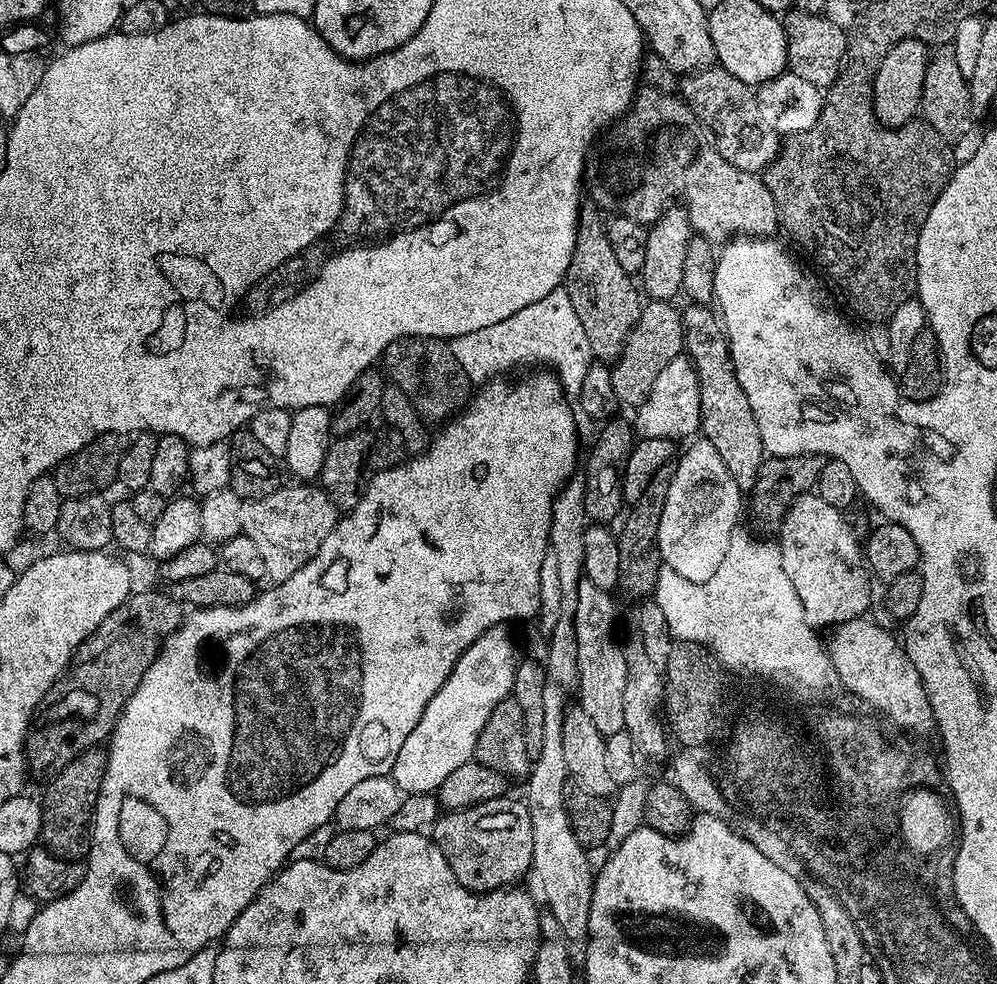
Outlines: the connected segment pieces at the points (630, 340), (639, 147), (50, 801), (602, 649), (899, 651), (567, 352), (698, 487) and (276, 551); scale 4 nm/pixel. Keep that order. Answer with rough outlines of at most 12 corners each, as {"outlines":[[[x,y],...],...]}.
{"outlines":[[[648,300],[611,365],[621,405],[646,402],[685,351],[681,309]],[[641,87],[586,164],[597,209],[673,202],[716,246],[780,209],[679,95]],[[97,746],[47,781],[43,847],[83,861],[108,769]],[[578,586],[578,707],[625,731],[626,658],[611,591]],[[869,618],[827,637],[836,679],[892,724],[936,727],[914,662]],[[563,286],[447,344],[483,386],[554,370],[576,398],[594,363]],[[709,440],[675,463],[660,559],[687,581],[718,569],[744,492]],[[296,482],[247,501],[243,535],[292,576],[338,519],[323,488]]]}

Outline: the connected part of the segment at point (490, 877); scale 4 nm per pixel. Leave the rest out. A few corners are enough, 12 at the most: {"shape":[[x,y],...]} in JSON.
{"shape":[[523,799],[445,811],[430,829],[454,878],[489,893],[529,875]]}

